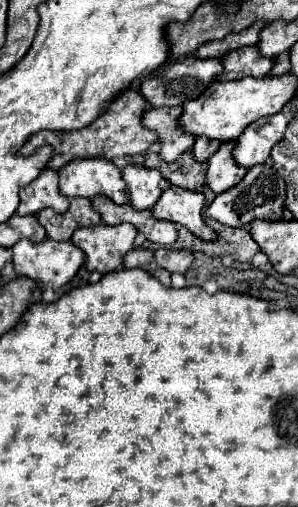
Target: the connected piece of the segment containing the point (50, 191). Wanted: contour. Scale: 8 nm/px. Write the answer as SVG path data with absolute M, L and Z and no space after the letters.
M45 168L39 178L21 190L21 204L17 208L19 216L35 214L43 208L53 208L55 212L65 212L69 208L69 198L57 188L57 172Z

